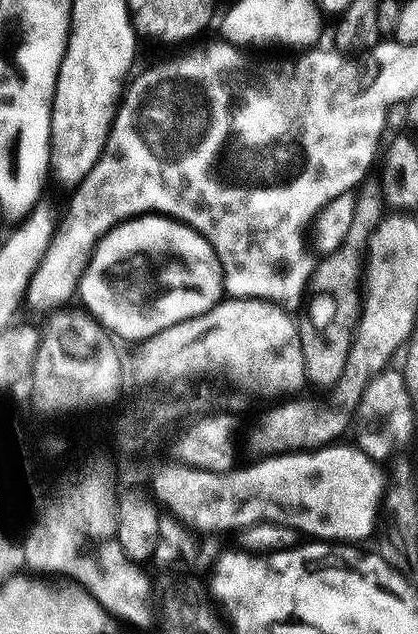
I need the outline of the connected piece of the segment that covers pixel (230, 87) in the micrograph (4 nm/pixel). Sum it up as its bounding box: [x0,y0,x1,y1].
[25,39,395,311]

